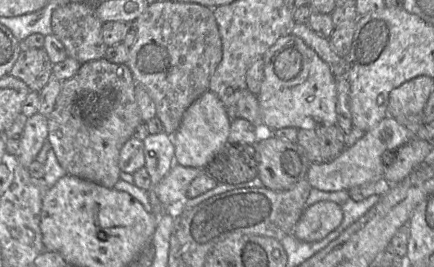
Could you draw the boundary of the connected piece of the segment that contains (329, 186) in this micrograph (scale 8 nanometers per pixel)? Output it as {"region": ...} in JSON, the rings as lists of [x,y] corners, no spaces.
{"region":[[[387,116],[376,127],[365,132],[354,145],[346,147],[335,160],[323,164],[312,163],[306,178],[312,188],[327,192],[348,191],[352,187],[380,180],[384,177],[385,169],[382,162],[383,153],[395,151],[413,139],[418,138],[415,138],[412,131],[400,125],[396,119]]]}

